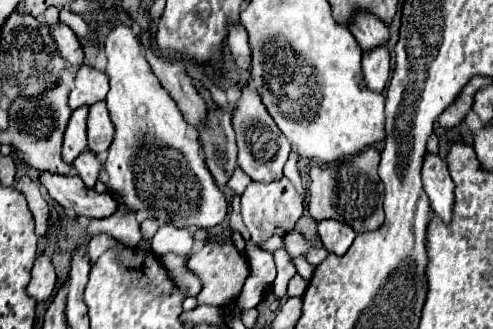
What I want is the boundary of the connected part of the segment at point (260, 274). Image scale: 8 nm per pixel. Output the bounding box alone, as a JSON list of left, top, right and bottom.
[237,242,275,310]

